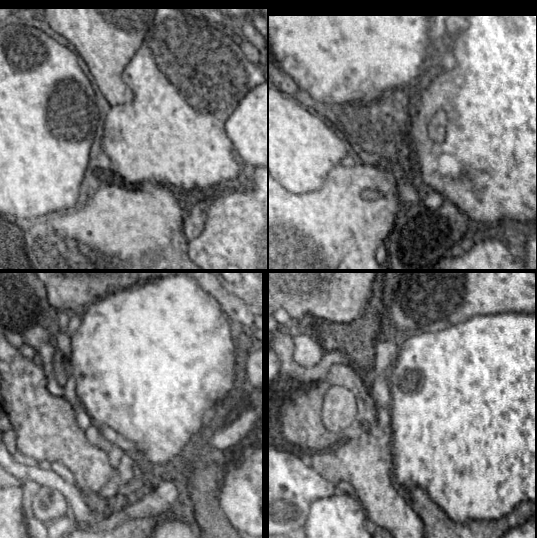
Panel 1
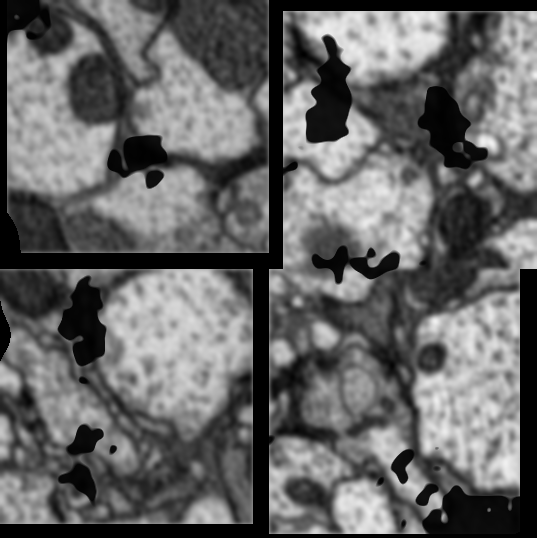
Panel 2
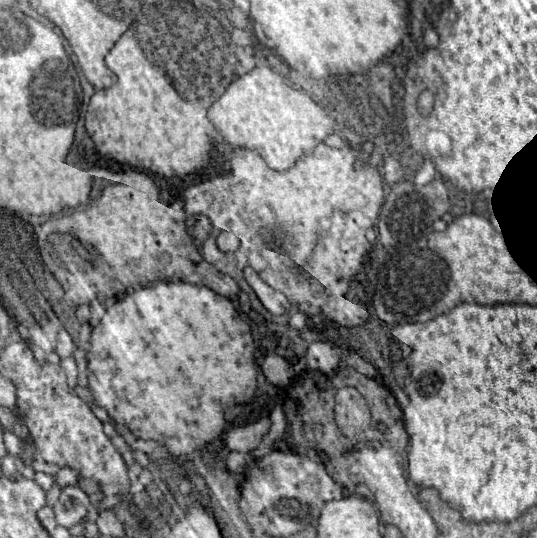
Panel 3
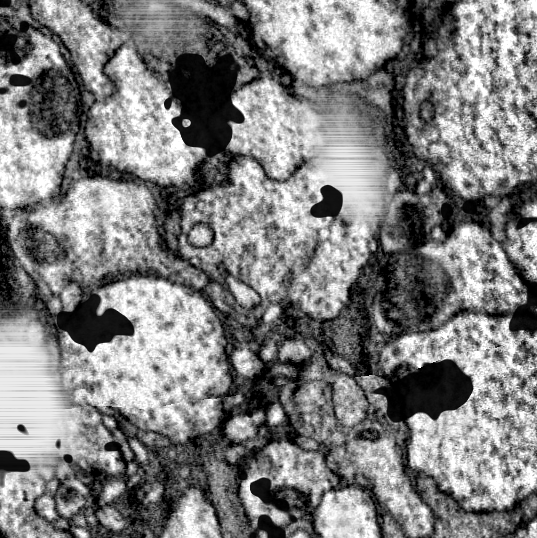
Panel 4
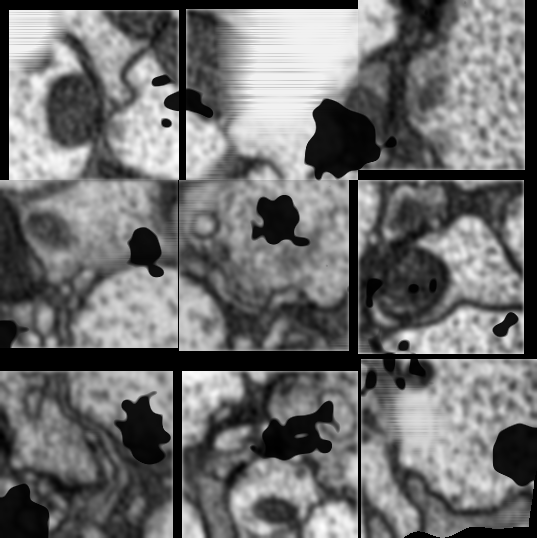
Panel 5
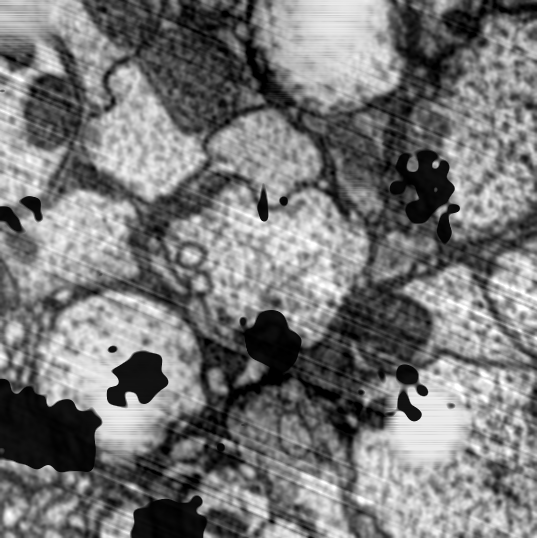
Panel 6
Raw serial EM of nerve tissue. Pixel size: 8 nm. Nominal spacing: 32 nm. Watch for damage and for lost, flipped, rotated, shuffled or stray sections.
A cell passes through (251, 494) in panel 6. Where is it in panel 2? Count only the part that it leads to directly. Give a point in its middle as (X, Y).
(292, 476)

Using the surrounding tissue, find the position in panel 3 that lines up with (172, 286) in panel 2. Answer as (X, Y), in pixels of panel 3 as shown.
(172, 309)

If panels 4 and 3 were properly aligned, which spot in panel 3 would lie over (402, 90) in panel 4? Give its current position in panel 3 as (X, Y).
(401, 80)

